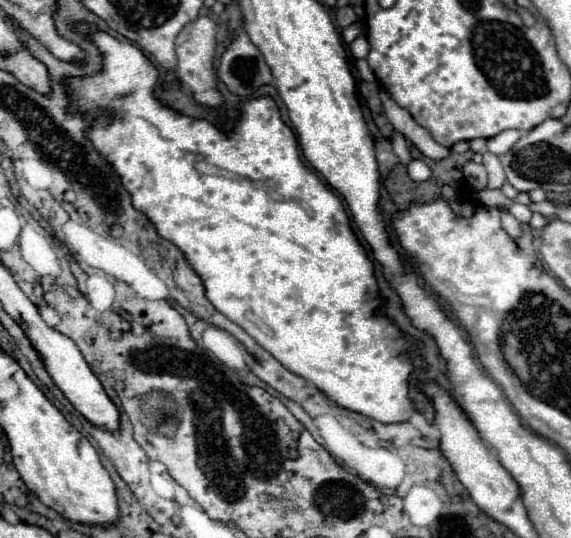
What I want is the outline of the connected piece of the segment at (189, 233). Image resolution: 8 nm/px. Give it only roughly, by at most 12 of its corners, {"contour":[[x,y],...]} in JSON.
{"contour":[[104,56],[70,110],[206,296],[342,408],[408,420],[408,340],[274,100],[232,134]]}

